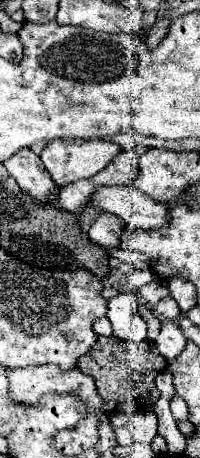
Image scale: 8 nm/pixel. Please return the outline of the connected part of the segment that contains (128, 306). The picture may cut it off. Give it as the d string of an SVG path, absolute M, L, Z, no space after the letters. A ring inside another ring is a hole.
M122 293L108 301L108 319L116 337L126 341L144 341L146 339L146 321L138 313L138 295Z

